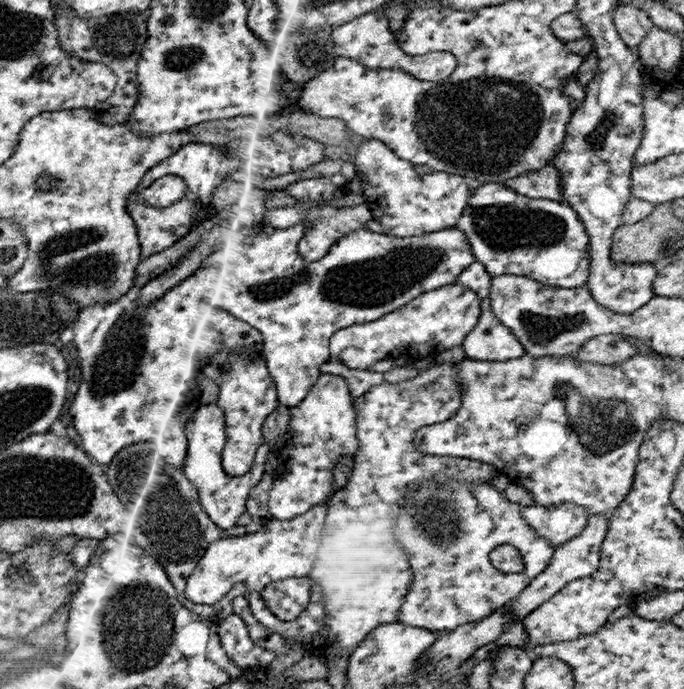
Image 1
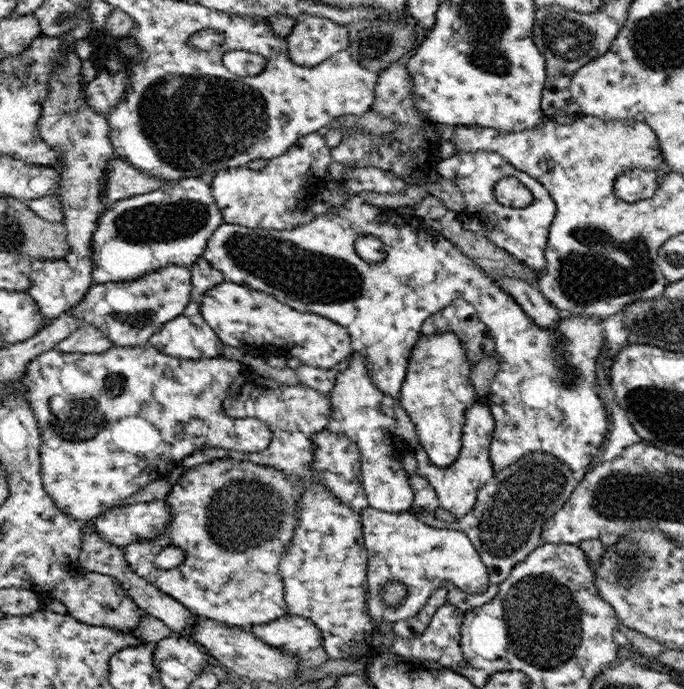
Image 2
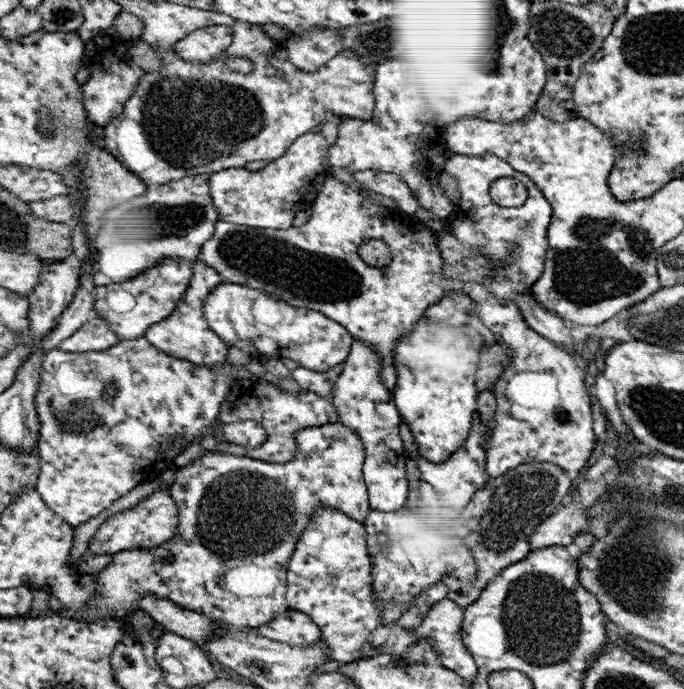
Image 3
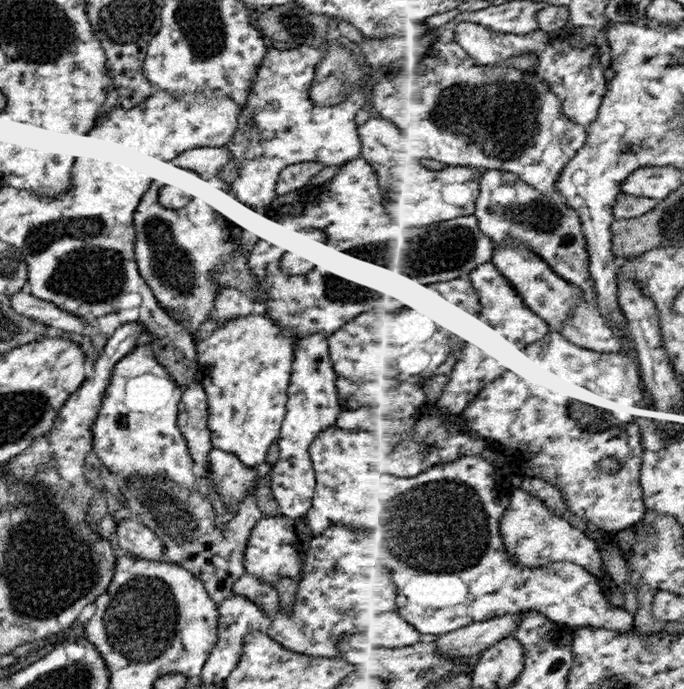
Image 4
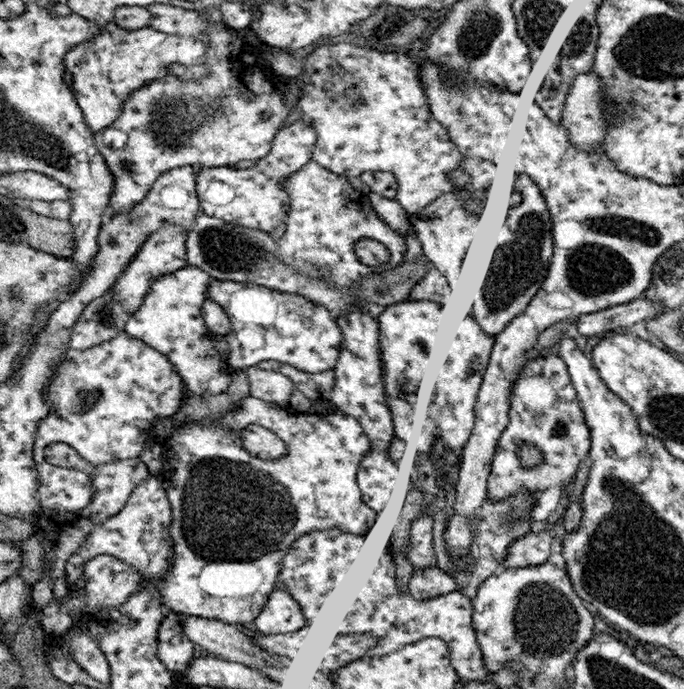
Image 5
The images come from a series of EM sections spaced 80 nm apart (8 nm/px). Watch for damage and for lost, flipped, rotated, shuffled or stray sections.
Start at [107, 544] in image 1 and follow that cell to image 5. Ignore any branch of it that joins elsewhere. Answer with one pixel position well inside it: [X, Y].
[530, 623]

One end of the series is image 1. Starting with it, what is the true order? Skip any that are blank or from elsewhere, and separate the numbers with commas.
1, 2, 3, 4, 5

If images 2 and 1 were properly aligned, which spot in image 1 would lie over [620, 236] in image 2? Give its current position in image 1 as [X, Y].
[65, 231]

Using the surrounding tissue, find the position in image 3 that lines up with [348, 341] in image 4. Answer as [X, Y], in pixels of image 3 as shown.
[330, 334]

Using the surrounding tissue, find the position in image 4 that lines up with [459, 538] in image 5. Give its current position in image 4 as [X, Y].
[227, 538]

